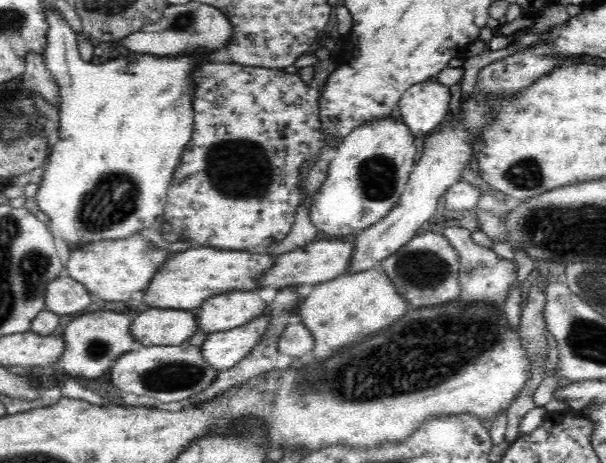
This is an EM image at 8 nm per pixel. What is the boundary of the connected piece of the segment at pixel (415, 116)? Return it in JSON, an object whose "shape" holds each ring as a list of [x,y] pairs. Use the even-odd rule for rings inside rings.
{"shape":[[[431,79],[411,85],[399,101],[402,122],[414,137],[427,134],[449,119],[451,91],[449,87]]]}

